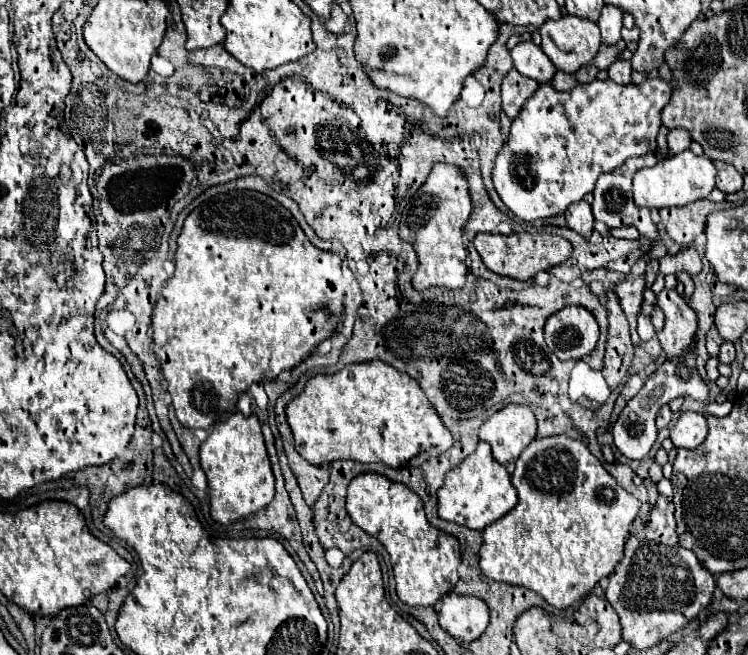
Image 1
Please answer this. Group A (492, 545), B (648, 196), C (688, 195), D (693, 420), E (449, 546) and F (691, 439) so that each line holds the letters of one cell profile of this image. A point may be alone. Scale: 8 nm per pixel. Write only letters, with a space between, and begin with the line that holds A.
A
B C
D F
E

